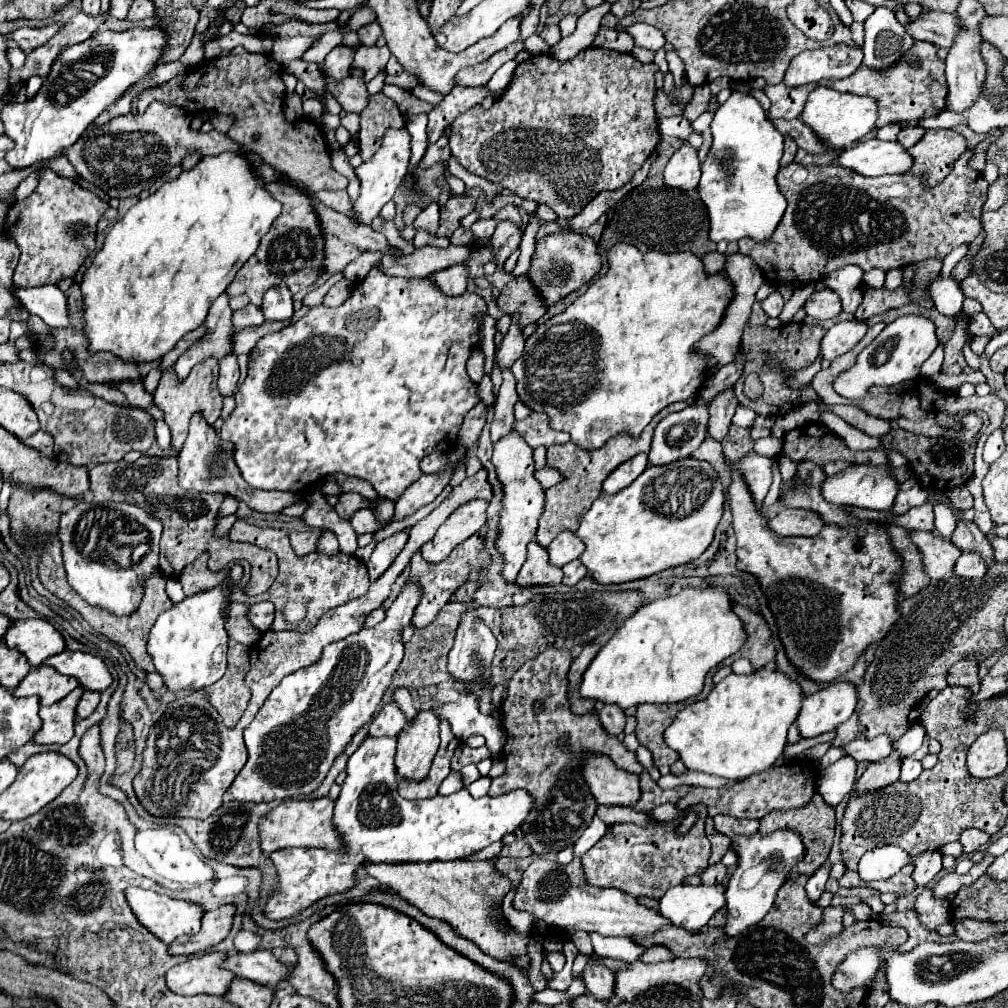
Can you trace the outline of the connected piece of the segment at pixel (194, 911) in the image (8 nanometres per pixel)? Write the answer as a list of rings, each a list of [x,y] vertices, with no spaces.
[[[142,888],[128,890],[128,904],[132,906],[136,918],[140,918],[148,930],[168,944],[178,936],[196,934],[204,916],[204,908],[198,902],[174,900]]]

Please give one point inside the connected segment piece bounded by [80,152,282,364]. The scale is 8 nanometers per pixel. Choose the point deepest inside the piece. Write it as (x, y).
(161, 266)

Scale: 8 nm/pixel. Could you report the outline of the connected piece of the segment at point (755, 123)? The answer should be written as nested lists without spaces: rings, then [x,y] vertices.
[[[732,92],[732,96],[716,110],[710,128],[714,142],[706,162],[702,164],[702,178],[698,184],[698,194],[710,216],[710,240],[732,242],[750,236],[758,242],[766,242],[786,210],[786,198],[780,194],[776,184],[776,172],[780,168],[778,160],[782,158],[782,134],[776,130],[760,102],[742,92]]]

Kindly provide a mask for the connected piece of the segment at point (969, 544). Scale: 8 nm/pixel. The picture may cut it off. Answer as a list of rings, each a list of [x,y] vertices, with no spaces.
[[[957,519],[956,529],[952,538],[950,538],[962,552],[978,552],[982,554],[982,560],[986,562],[986,566],[992,566],[996,562],[994,558],[994,550],[992,544],[988,542],[988,538],[979,530],[974,522],[963,521]]]

